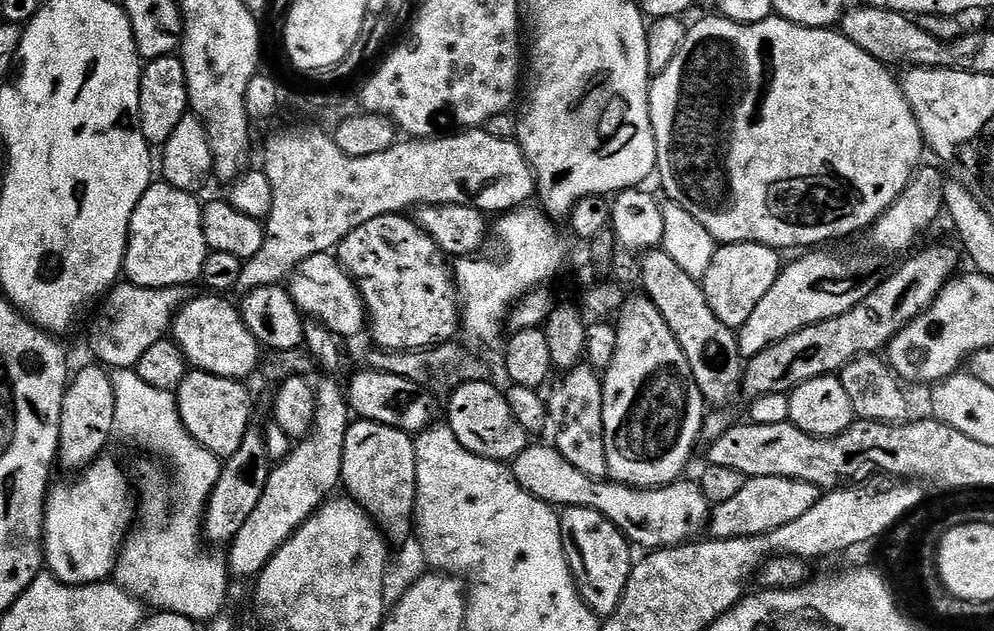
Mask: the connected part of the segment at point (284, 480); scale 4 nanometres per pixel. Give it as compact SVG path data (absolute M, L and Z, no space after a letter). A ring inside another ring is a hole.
M332 376L322 379L315 389L313 433L297 441L286 458L271 469L258 506L229 545L230 558L227 557L226 563L235 579L259 577L278 549L341 487L344 442L352 423L352 411L338 380Z

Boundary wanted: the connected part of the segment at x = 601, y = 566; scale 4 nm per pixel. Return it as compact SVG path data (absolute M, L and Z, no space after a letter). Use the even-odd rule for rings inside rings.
M568 508L566 514L566 528L570 533L571 543L573 540L580 551L580 560L584 563L584 576L588 579L593 594L597 596L596 604L594 603L595 611L600 614L611 614L615 612L632 577L633 545L620 528L596 508Z

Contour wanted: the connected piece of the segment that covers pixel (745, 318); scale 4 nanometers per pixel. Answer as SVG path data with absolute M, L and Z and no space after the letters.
M726 244L717 247L702 285L708 306L722 324L737 331L750 320L755 307L766 298L767 291L783 271L784 262L773 256L762 244Z

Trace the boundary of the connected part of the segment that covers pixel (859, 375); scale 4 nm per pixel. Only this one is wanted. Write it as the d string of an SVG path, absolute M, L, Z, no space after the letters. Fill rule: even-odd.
M879 355L862 356L840 373L852 409L866 422L913 424L933 419L931 387L923 382L905 382Z

